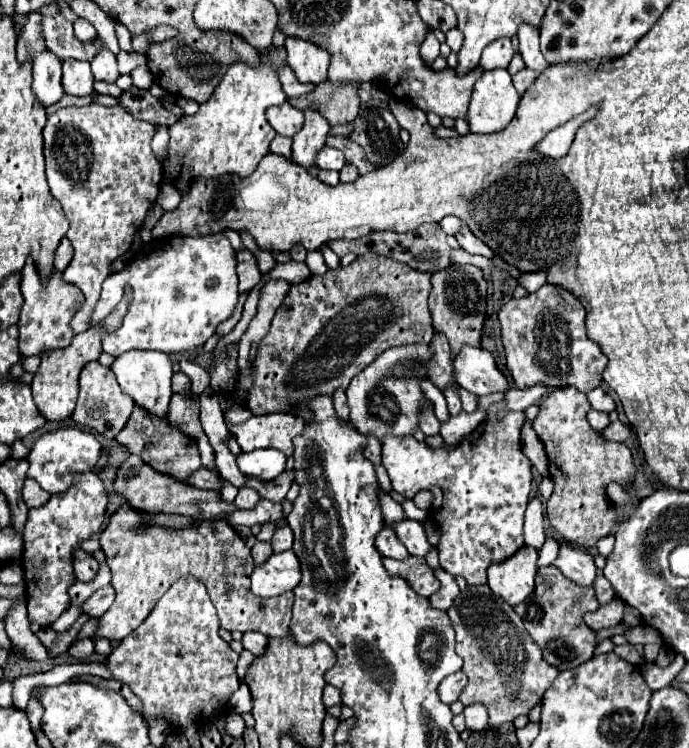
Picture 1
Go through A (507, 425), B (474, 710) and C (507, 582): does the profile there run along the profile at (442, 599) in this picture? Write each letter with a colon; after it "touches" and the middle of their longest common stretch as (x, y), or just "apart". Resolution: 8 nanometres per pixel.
A: touches (447, 571)
B: apart
C: apart

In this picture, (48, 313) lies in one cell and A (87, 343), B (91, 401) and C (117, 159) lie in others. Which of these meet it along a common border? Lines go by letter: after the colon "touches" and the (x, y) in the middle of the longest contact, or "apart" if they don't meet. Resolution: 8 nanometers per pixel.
A: touches (60, 347)
B: apart
C: touches (82, 301)

